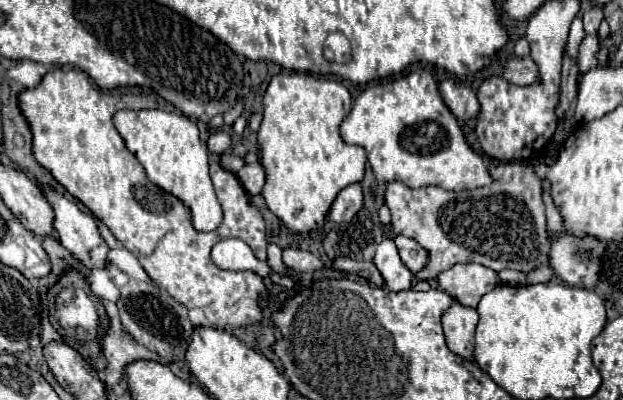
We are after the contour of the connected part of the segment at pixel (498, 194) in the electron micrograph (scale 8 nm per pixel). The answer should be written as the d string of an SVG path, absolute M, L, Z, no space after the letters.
M497 163L491 167L493 183L483 189L463 193L445 191L435 185L409 189L403 183L389 183L385 205L391 209L393 233L421 243L429 251L429 265L417 273L417 279L435 281L437 273L455 263L481 263L493 271L517 269L531 271L547 263L549 231L545 205L541 199L541 181L527 163Z

